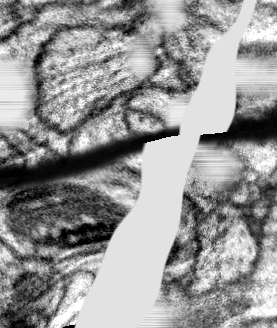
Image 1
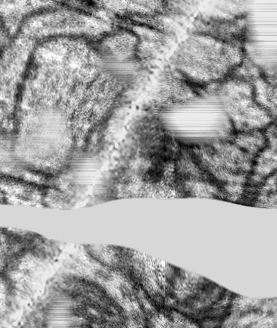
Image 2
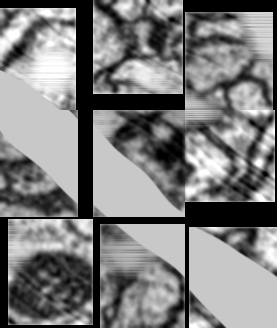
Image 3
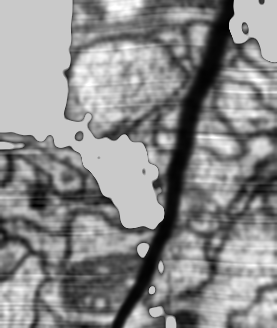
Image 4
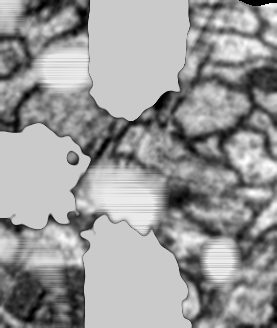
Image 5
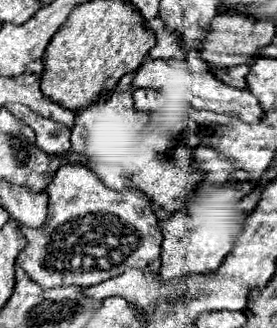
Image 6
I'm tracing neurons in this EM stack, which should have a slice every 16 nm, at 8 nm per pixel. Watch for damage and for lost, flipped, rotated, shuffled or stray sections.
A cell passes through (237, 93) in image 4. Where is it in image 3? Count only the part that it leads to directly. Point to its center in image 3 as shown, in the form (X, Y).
(247, 101)

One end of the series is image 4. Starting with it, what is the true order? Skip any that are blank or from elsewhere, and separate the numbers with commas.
4, 1, 6, 2, 5, 3

